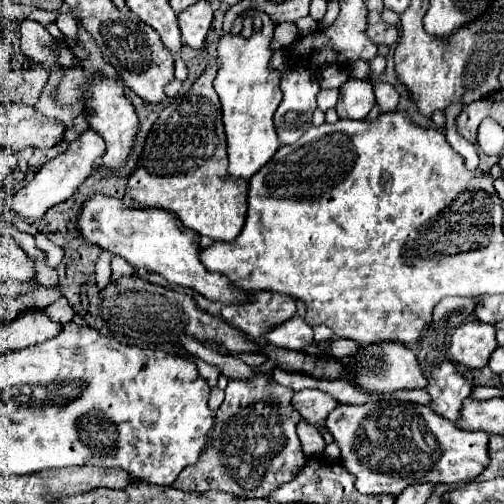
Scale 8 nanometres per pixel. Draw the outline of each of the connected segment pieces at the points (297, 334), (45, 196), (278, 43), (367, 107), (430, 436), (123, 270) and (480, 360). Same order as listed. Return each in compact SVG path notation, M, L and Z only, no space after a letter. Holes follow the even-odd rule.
M295 315L289 321L277 325L277 329L271 329L269 333L265 333L267 343L275 345L275 347L285 347L285 349L303 349L305 345L313 343L313 329L305 323L303 317Z
M93 129L83 131L75 141L69 143L65 153L61 153L55 159L47 161L37 171L37 175L21 191L17 191L17 195L13 197L15 211L23 213L27 219L43 217L43 213L47 209L51 209L53 205L57 205L61 201L67 201L75 193L75 189L93 173L95 165L101 161L103 155L105 155L105 141L103 141L103 137L99 133L95 133Z
M285 23L285 25L277 25L275 29L275 37L273 37L273 51L279 51L279 49L285 49L289 47L293 41L297 39L297 27L293 23Z
M349 79L339 89L339 93L341 95L337 103L337 115L341 119L365 119L375 105L375 93L371 81Z
M397 399L387 401L369 401L365 405L339 405L333 409L327 417L327 427L333 433L335 443L341 449L341 461L357 477L355 487L359 493L365 495L399 495L407 485L421 485L421 483L445 483L445 485L457 485L457 483L469 483L475 481L475 477L489 465L489 453L487 433L469 433L463 429L457 429L451 421L445 421L445 417L433 413L427 405L417 403L403 403ZM397 447L403 447L403 451L397 451Z
M113 257L111 261L111 279L117 281L119 277L125 277L125 275L135 275L135 269L121 257Z
M469 321L455 329L449 353L455 363L471 369L481 369L487 365L495 349L495 327L481 321Z

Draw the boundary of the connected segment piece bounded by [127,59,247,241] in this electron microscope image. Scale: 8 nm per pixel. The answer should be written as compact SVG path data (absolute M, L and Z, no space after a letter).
M215 59L185 93L161 111L147 135L139 163L129 175L127 193L141 207L169 209L199 235L231 241L241 233L247 215L247 181L227 175L227 141L219 97L213 89L219 67L221 61Z

